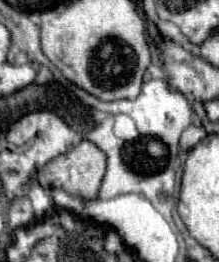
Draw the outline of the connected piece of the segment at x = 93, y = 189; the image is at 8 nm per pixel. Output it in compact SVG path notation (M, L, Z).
M81 140L77 146L73 146L71 152L51 160L37 174L37 180L89 200L97 198L105 176L105 168L105 152L93 146L93 142Z

